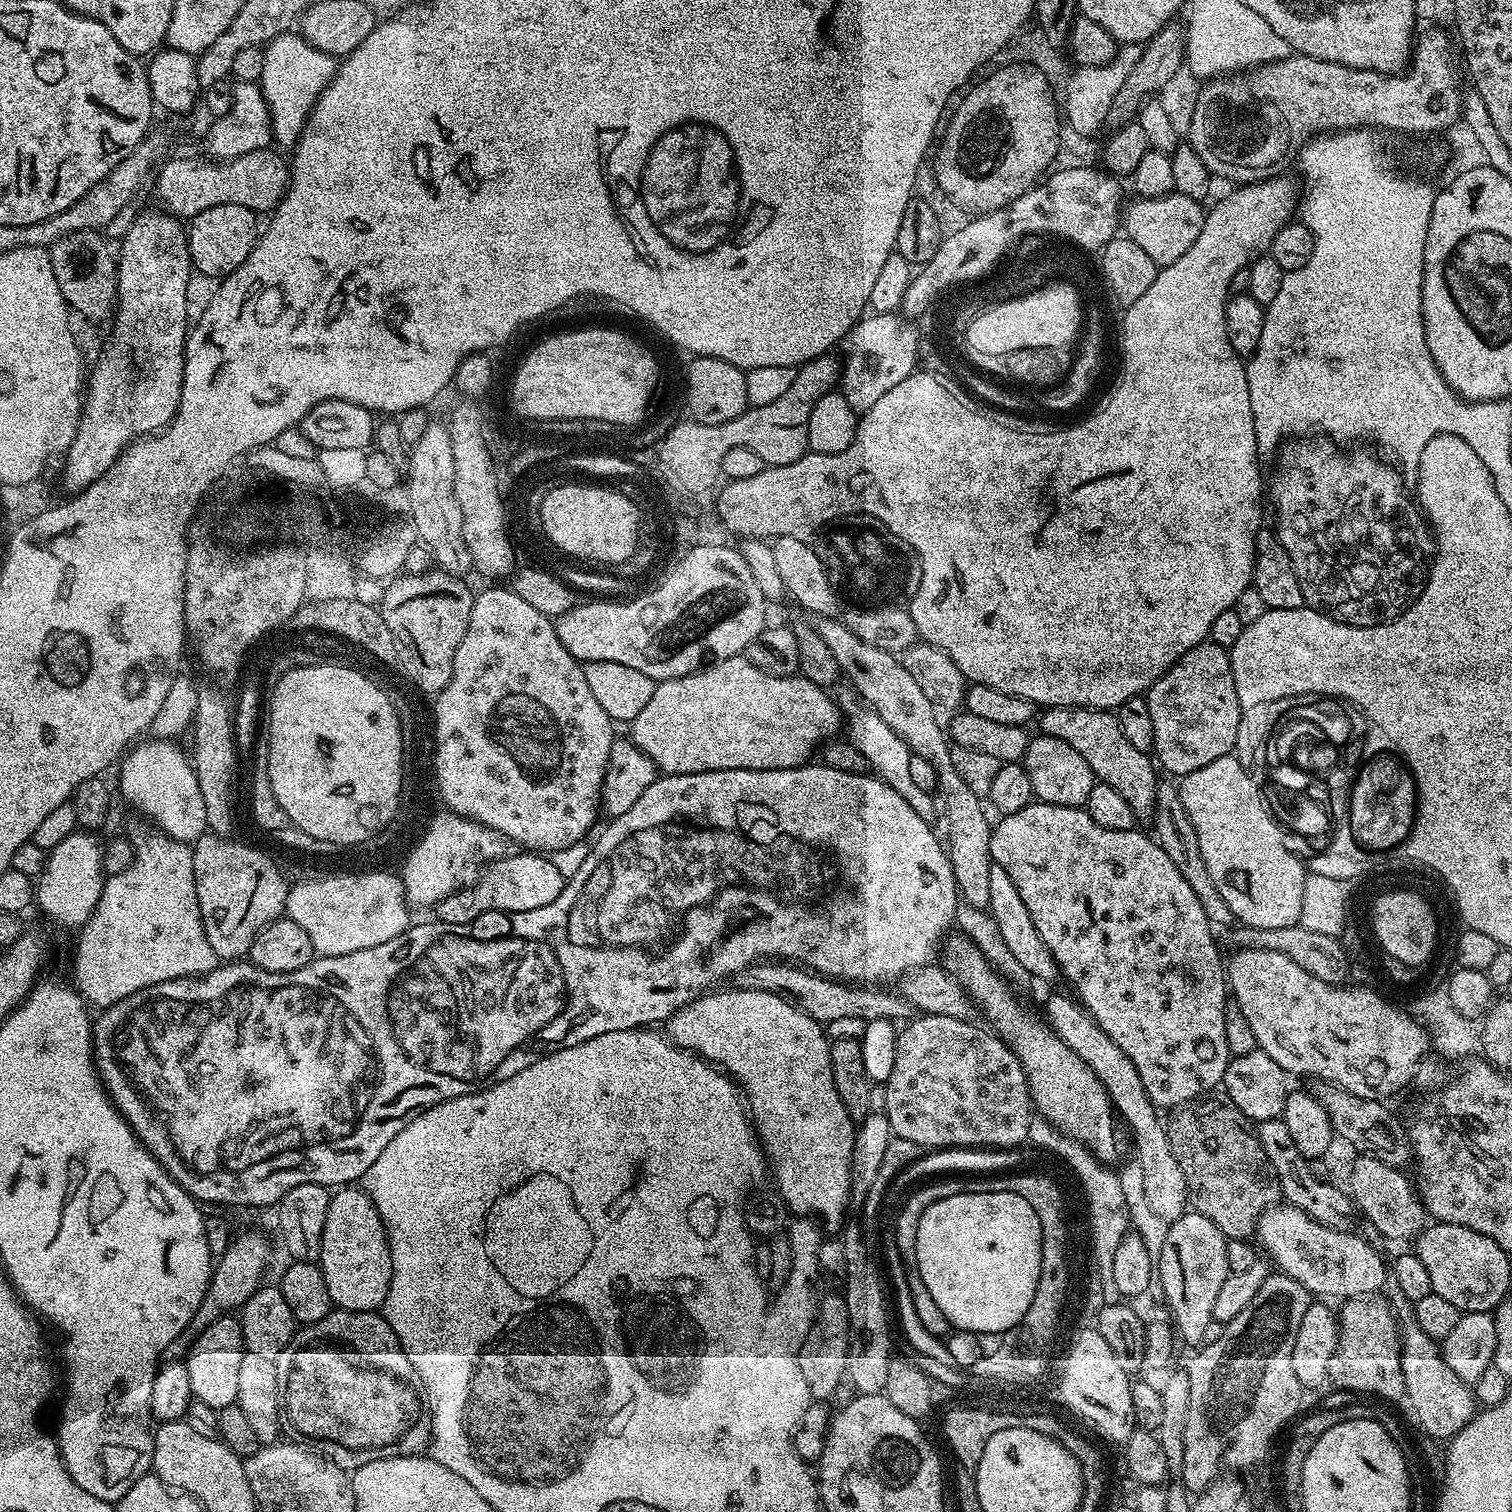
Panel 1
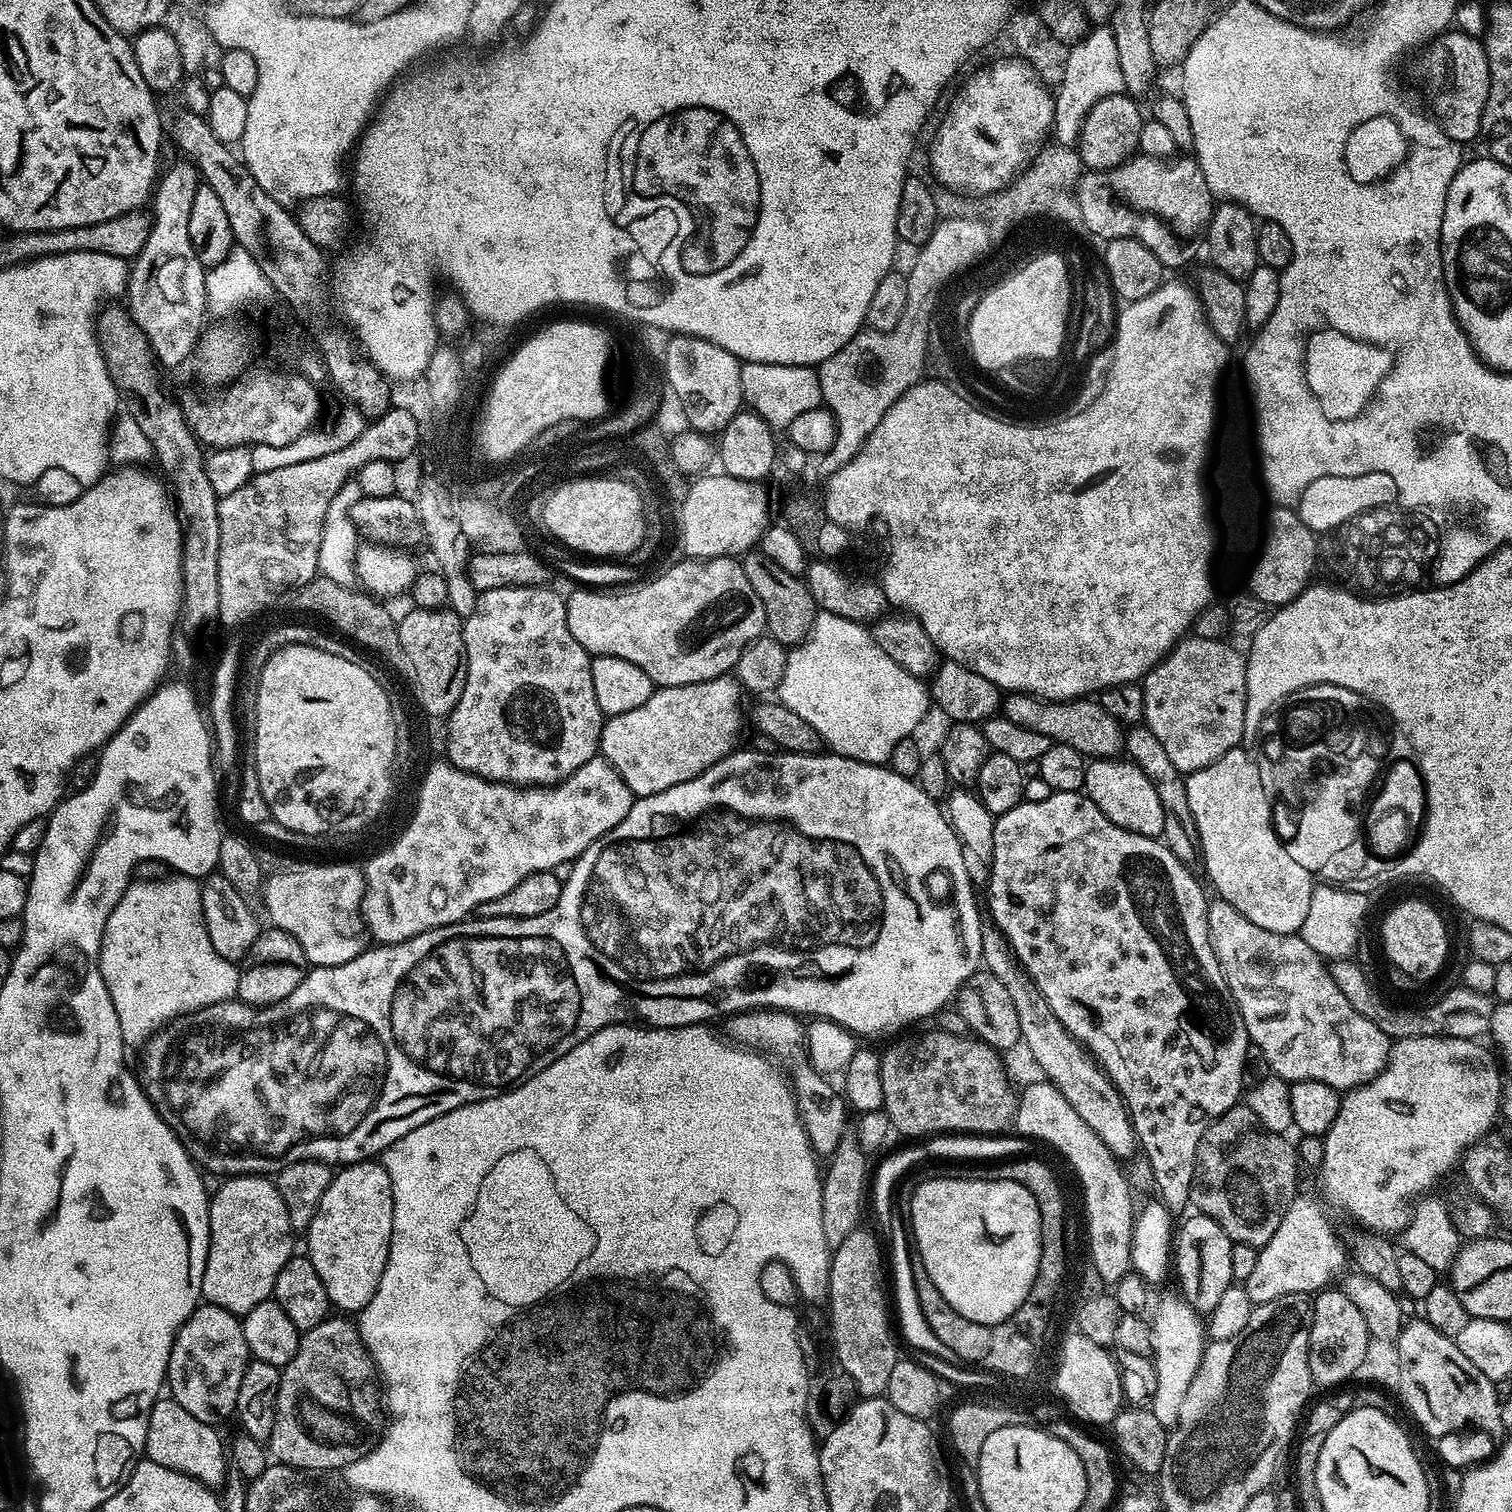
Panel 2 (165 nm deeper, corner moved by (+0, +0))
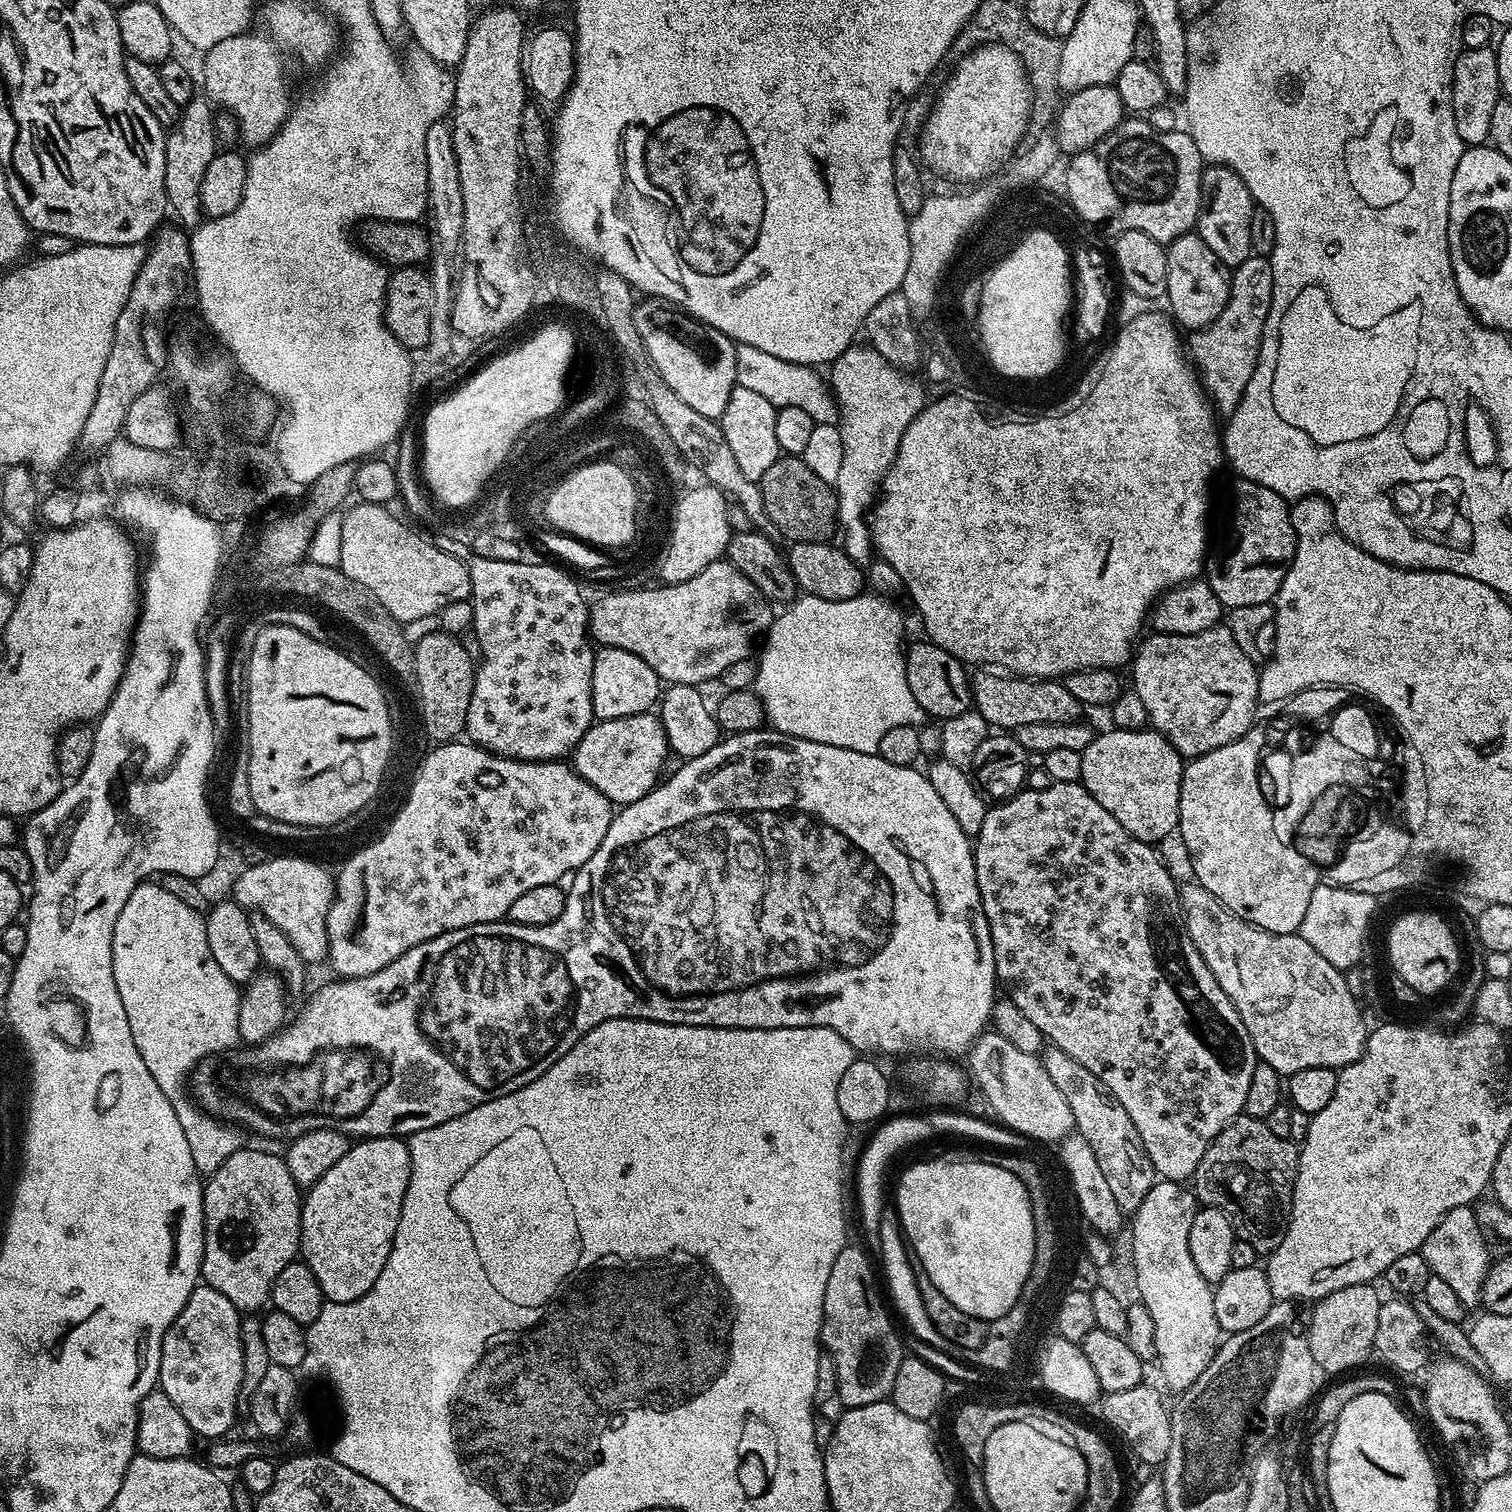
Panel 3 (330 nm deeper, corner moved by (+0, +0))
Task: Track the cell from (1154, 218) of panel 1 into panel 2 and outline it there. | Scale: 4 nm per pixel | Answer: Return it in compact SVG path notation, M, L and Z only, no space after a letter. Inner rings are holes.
M1137 154L1119 168L1112 168L1112 188L1116 188L1120 196L1128 196L1132 204L1156 212L1156 216L1168 216L1184 236L1196 232L1196 228L1207 229L1214 219L1214 197L1206 186L1206 178L1202 178L1202 170L1192 158L1176 158L1168 163Z

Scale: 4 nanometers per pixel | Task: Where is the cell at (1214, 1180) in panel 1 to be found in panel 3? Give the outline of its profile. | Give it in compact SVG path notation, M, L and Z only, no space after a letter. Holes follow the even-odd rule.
M1241 1114L1237 1116L1236 1119L1231 1120L1231 1122L1214 1137L1206 1150L1206 1154L1202 1154L1202 1162L1197 1166L1196 1175L1194 1177L1194 1193L1197 1201L1199 1201L1201 1205L1217 1208L1227 1214L1228 1220L1232 1223L1232 1228L1236 1232L1237 1237L1246 1242L1250 1242L1250 1246L1254 1246L1254 1250L1257 1254L1270 1254L1280 1245L1288 1229L1288 1217L1292 1214L1292 1184L1296 1180L1296 1167L1299 1164L1300 1149L1295 1143L1292 1143L1289 1138L1278 1138L1278 1134L1272 1133L1272 1131L1270 1131L1270 1126L1263 1119Z

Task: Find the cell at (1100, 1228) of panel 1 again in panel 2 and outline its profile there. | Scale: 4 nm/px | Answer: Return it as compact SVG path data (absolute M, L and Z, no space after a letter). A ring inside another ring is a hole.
M1049 1080L1032 1082L1021 1089L1017 1099L1015 1131L1024 1138L1036 1138L1056 1148L1069 1162L1084 1198L1085 1232L1091 1256L1105 1285L1114 1286L1131 1269L1131 1250L1136 1217L1133 1189L1120 1168L1119 1159L1088 1126Z

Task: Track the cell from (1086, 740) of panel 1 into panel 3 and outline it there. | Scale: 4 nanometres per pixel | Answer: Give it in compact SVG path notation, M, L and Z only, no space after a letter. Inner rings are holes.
M996 670L977 672L980 673L970 680L971 703L993 729L1015 730L1018 726L1030 726L1030 722L1070 724L1081 719L1082 705L1059 679L1033 680L1015 674L1001 674Z

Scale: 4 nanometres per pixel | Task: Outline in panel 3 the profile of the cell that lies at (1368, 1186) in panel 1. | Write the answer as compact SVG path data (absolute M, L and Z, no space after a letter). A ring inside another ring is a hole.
M1458 1206L1430 1230L1430 1238L1426 1238L1423 1249L1426 1266L1433 1276L1442 1278L1458 1294L1458 1299L1464 1303L1465 1309L1472 1310L1480 1304L1480 1295L1484 1279L1490 1263L1490 1247L1484 1240L1479 1229L1475 1211L1469 1206ZM1489 1254L1489 1256L1488 1256Z

